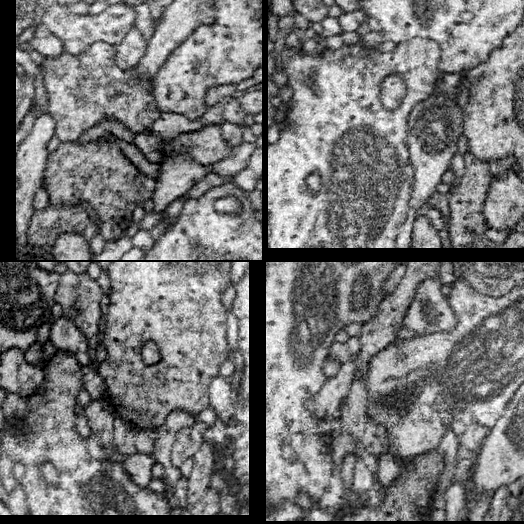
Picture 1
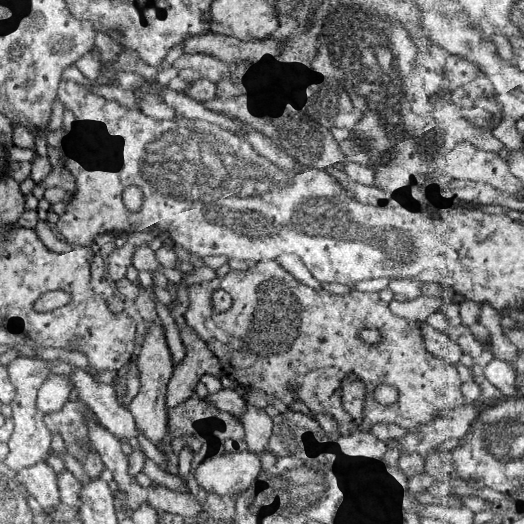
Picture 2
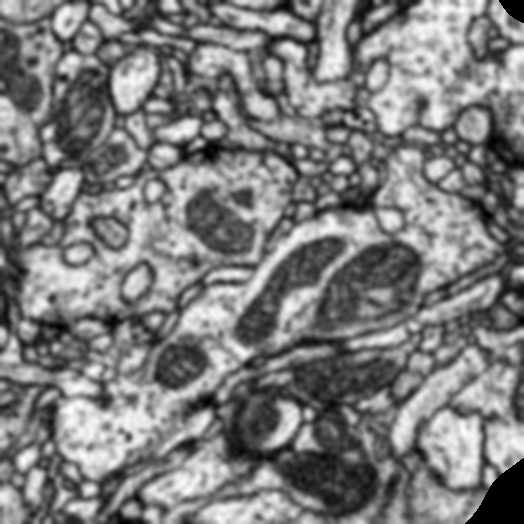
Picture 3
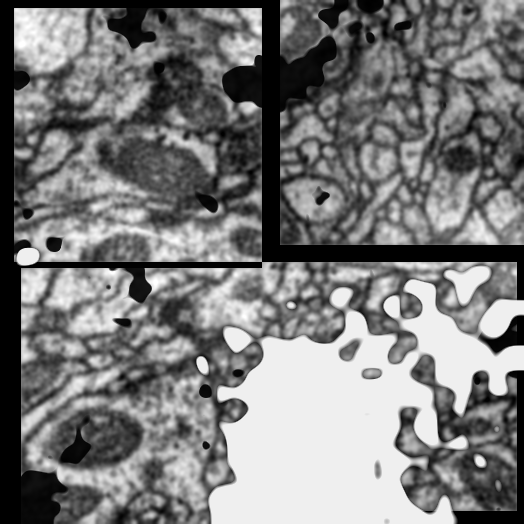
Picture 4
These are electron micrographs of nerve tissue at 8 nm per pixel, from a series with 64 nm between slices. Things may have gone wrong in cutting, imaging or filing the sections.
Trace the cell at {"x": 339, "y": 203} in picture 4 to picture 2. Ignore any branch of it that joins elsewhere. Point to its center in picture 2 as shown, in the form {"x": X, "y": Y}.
{"x": 229, "y": 475}

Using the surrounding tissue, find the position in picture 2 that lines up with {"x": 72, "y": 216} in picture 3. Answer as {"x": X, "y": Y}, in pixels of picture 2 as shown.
{"x": 367, "y": 429}

